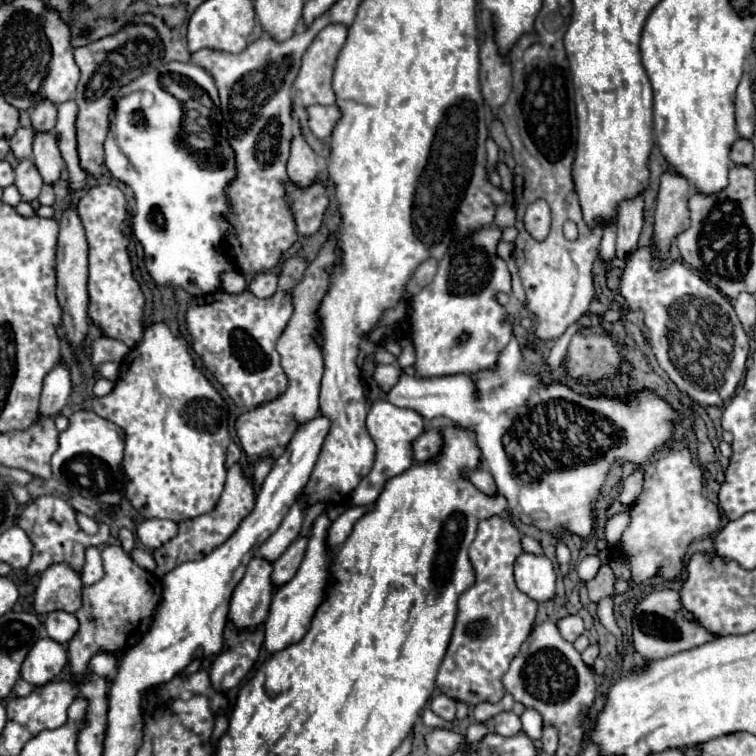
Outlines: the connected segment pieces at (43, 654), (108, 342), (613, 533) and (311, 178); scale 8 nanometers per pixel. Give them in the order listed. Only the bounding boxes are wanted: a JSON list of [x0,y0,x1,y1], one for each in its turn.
[[22,637,68,685],[92,337,130,367],[606,511,628,551],[288,135,318,189]]

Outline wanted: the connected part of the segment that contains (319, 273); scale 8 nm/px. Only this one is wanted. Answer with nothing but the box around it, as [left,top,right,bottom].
[234,237,340,463]

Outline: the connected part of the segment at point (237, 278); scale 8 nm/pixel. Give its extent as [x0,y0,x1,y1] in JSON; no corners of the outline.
[220,271,246,293]

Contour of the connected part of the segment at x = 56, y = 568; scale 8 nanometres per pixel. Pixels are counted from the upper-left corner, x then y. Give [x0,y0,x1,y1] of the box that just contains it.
[34,563,82,615]

